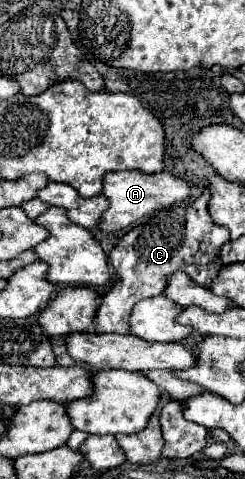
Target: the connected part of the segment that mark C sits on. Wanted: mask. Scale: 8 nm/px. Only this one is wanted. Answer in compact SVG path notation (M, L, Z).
M211 190L203 194L189 206L175 206L171 210L161 210L151 216L147 222L129 230L109 254L111 264L119 276L119 282L103 296L97 310L97 334L129 332L129 316L133 306L143 298L153 298L163 294L167 288L167 278L175 272L187 272L201 286L209 286L219 274L219 248L229 240L227 228L213 222L209 216L209 198Z

